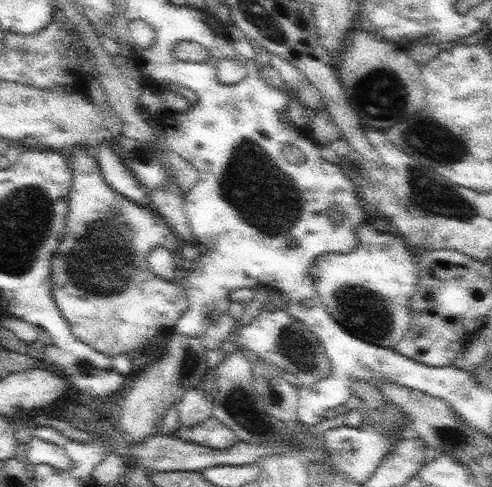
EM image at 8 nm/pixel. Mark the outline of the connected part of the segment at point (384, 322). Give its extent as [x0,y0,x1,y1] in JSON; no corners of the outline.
[314,221,420,348]

